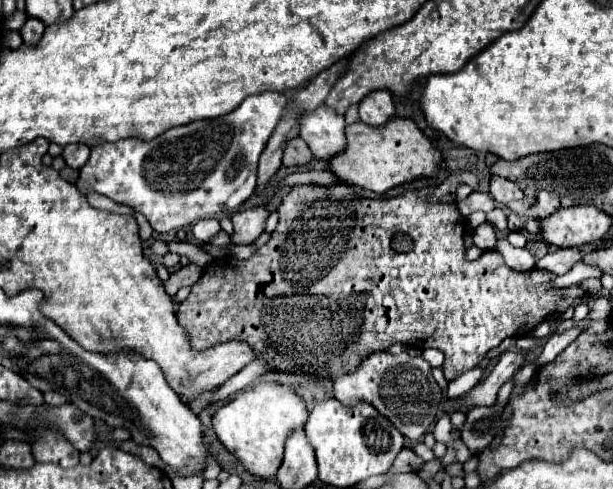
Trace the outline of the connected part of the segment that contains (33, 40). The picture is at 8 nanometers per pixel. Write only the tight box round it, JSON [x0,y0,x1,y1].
[21,17,45,45]

